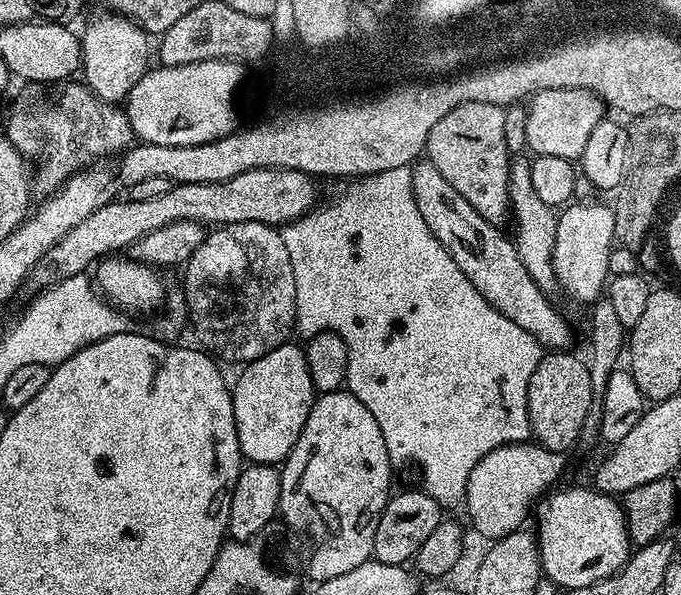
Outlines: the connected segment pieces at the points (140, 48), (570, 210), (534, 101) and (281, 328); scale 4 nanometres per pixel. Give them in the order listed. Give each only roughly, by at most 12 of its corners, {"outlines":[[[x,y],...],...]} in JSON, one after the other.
{"outlines":[[[100,16],[82,32],[82,80],[127,101],[149,71],[149,33]],[[572,202],[554,238],[557,285],[601,299],[610,279],[614,212]],[[590,90],[527,105],[529,153],[579,161],[606,105]],[[213,227],[183,265],[195,343],[243,366],[289,343],[279,227]]]}

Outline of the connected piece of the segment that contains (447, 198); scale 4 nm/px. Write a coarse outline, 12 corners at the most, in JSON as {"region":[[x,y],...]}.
{"region":[[434,162],[411,165],[414,202],[474,288],[541,347],[570,326],[515,243]]}

